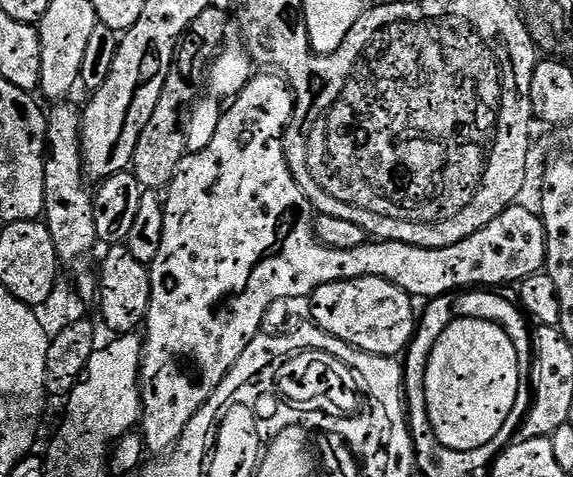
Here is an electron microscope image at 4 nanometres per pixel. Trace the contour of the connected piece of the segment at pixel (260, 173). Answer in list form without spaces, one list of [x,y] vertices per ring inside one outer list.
[[[265,70],[262,74],[254,75],[253,79],[250,80],[249,84],[239,95],[222,111],[221,113],[221,121],[219,122],[219,130],[215,130],[215,138],[211,138],[211,146],[207,146],[203,150],[199,150],[198,152],[189,152],[186,155],[185,159],[182,160],[181,164],[177,168],[177,175],[173,177],[173,180],[167,185],[167,191],[164,193],[166,196],[163,196],[163,207],[165,210],[165,217],[163,218],[163,224],[159,229],[159,235],[161,235],[161,245],[157,248],[157,253],[153,256],[153,264],[152,260],[151,263],[148,265],[149,270],[149,277],[151,278],[151,302],[149,303],[149,315],[143,325],[143,339],[144,339],[144,354],[142,356],[141,362],[141,396],[144,402],[144,409],[143,415],[140,418],[139,428],[140,431],[143,433],[144,439],[144,447],[148,449],[153,454],[165,454],[176,447],[178,440],[180,439],[181,435],[184,434],[184,431],[187,430],[188,423],[191,422],[193,418],[197,415],[197,411],[201,408],[206,407],[209,404],[209,399],[213,394],[216,392],[216,388],[220,385],[221,382],[225,379],[228,372],[231,370],[231,366],[235,366],[235,362],[239,362],[239,354],[243,354],[243,350],[247,350],[247,346],[253,341],[256,336],[262,331],[261,323],[265,320],[265,315],[269,312],[269,307],[272,304],[277,304],[280,300],[297,300],[300,296],[305,296],[305,298],[312,297],[313,291],[316,290],[319,286],[323,286],[324,284],[330,284],[331,282],[343,282],[344,280],[358,280],[359,278],[363,278],[364,276],[374,276],[375,278],[383,278],[384,280],[390,280],[391,283],[399,286],[403,289],[404,292],[408,292],[410,296],[414,298],[420,298],[420,296],[429,296],[425,298],[445,298],[445,295],[448,292],[456,293],[458,290],[469,290],[472,289],[474,286],[497,286],[493,284],[513,284],[516,285],[518,282],[525,281],[528,279],[529,276],[533,276],[537,273],[540,273],[542,269],[545,267],[545,251],[547,250],[547,238],[545,237],[545,230],[544,230],[544,222],[541,219],[540,215],[536,211],[533,212],[529,208],[521,208],[522,206],[514,206],[512,208],[508,208],[507,210],[503,210],[503,214],[499,214],[499,218],[495,218],[491,222],[487,222],[487,226],[483,226],[479,231],[475,234],[471,234],[465,240],[454,239],[452,241],[453,244],[449,244],[446,248],[429,248],[433,246],[426,246],[424,243],[421,242],[410,242],[408,239],[405,238],[396,238],[397,240],[385,240],[382,244],[373,244],[373,242],[367,242],[363,246],[359,246],[355,250],[337,250],[335,248],[329,247],[328,243],[324,239],[321,240],[317,237],[317,232],[313,229],[313,208],[309,205],[309,196],[307,193],[304,192],[303,189],[297,185],[297,180],[293,177],[294,170],[291,167],[291,163],[289,162],[287,156],[285,155],[285,132],[286,129],[289,127],[289,123],[293,120],[293,106],[294,106],[294,94],[292,89],[289,86],[288,80],[285,79],[284,75],[278,74],[276,71],[273,70]]]

